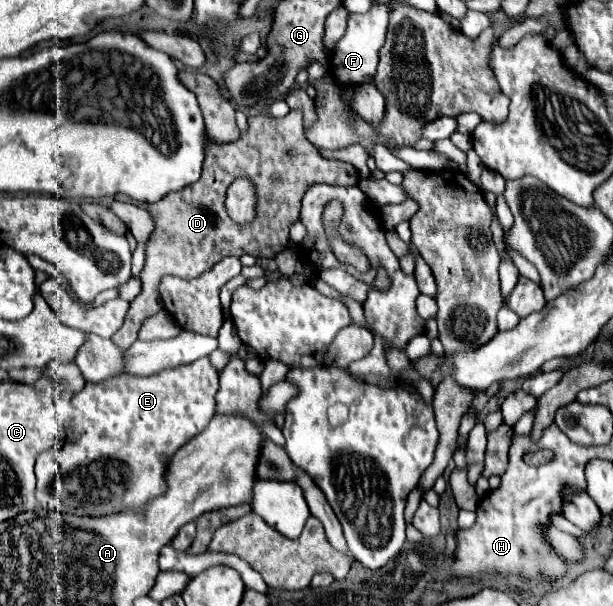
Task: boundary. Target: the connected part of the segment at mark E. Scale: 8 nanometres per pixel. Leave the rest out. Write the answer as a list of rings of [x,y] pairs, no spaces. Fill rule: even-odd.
[[[198,359],[194,363],[178,365],[174,369],[164,369],[156,375],[150,375],[150,377],[114,375],[114,377],[110,377],[106,381],[100,381],[100,383],[86,383],[86,387],[72,397],[72,419],[70,419],[70,427],[66,429],[66,441],[58,449],[48,449],[48,451],[40,453],[38,459],[36,459],[36,501],[38,501],[38,505],[44,507],[44,509],[54,509],[54,511],[60,511],[60,513],[84,515],[84,517],[110,515],[110,513],[116,513],[116,511],[122,511],[122,509],[128,509],[128,507],[140,511],[144,507],[144,503],[148,503],[150,499],[156,499],[164,493],[164,471],[166,471],[168,459],[172,459],[172,455],[184,443],[188,443],[194,435],[204,431],[204,427],[214,417],[216,391],[218,391],[218,373],[210,365],[208,359]]]

